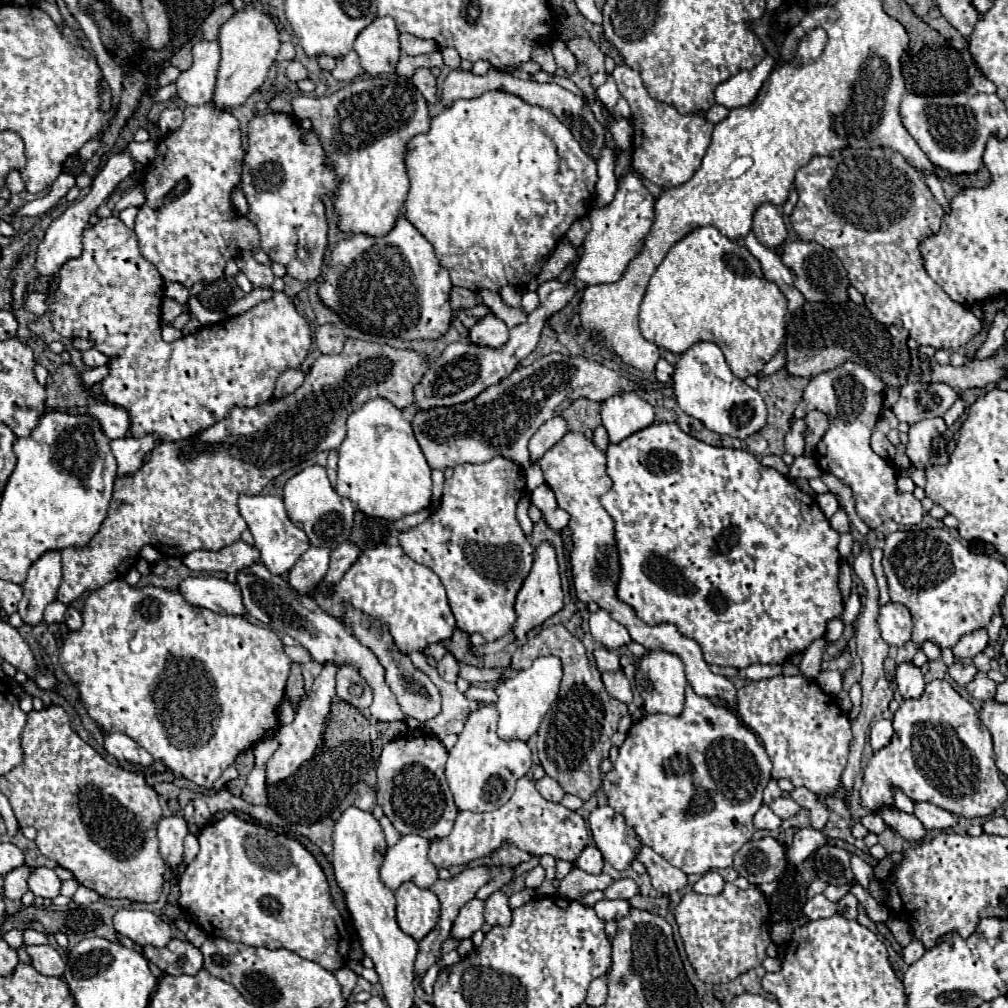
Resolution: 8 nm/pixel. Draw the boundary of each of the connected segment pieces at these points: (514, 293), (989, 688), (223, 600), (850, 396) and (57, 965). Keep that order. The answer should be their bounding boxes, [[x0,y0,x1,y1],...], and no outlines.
[[499,285,521,307],[965,671,995,701],[179,577,247,617],[795,361,923,529],[27,945,65,977]]

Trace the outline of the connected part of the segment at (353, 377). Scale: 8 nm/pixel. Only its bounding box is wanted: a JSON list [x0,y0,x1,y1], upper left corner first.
[57,339,427,605]

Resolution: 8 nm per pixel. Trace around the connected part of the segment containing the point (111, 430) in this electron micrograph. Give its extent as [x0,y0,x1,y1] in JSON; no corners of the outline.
[67,403,129,439]

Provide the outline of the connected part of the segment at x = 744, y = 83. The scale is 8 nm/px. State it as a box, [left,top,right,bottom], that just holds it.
[715,53,775,109]

